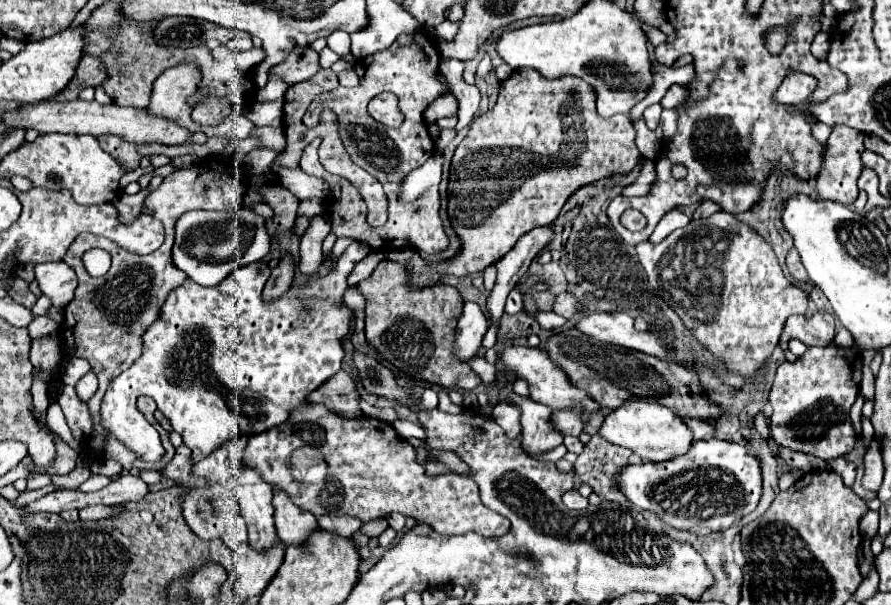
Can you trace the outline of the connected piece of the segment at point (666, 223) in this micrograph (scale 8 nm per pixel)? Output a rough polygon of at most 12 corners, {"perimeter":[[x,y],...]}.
{"perimeter":[[675,207],[663,215],[649,239],[661,241],[669,231],[685,227],[689,217]]}

